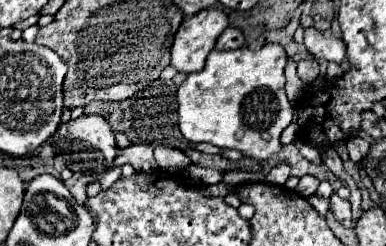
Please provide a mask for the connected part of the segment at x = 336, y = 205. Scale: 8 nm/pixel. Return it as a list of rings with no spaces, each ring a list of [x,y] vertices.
[[[332,194],[330,198],[330,210],[334,212],[334,218],[344,224],[346,228],[352,226],[352,216],[350,216],[350,202],[342,200],[338,194]]]

